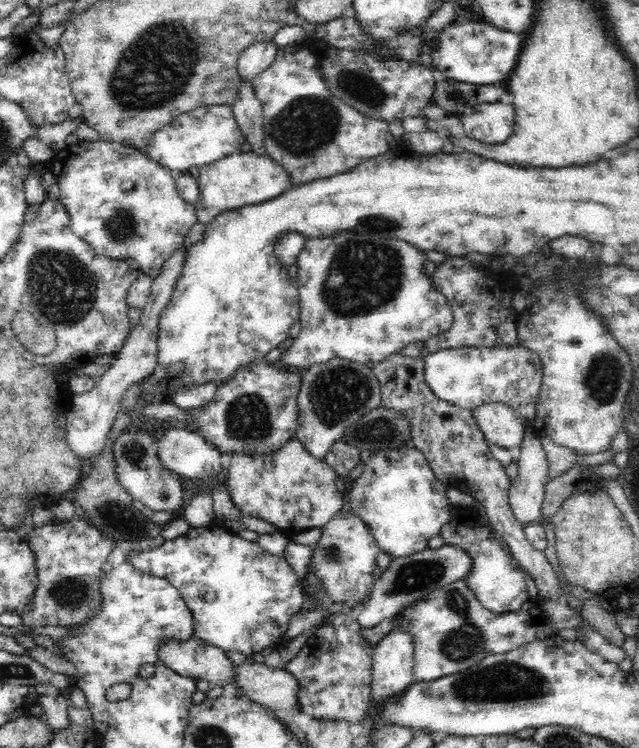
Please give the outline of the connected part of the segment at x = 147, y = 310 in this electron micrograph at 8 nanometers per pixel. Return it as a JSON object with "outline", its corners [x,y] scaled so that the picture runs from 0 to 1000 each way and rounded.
{"outline":[[[285,325],[272,332],[266,338],[266,345],[254,356],[254,364],[239,372],[236,392],[221,414],[219,432],[205,439],[189,463],[191,468],[186,468],[182,479],[177,479],[175,489],[153,505],[150,516],[146,516],[141,524],[111,528],[111,544],[105,553],[103,590],[110,594],[110,600],[116,603],[116,608],[122,608],[136,620],[147,618],[147,612],[158,608],[175,567],[182,561],[182,551],[188,545],[188,535],[191,535],[194,524],[207,513],[235,503],[247,487],[246,449],[250,418],[266,404],[274,380],[285,365],[291,341],[291,332],[286,332]]]}

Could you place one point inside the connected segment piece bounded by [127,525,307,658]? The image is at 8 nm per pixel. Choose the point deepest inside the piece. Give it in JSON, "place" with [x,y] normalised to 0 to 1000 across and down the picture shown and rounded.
{"place":[396,795]}

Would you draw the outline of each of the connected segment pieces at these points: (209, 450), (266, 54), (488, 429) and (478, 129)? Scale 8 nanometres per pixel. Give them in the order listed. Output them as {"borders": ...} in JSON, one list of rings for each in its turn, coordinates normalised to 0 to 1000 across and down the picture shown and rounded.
{"borders":[[[[277,570],[258,572],[255,582],[246,591],[246,598],[246,608],[254,616],[254,624],[269,630],[279,638],[310,640],[332,638],[340,640],[344,631],[357,628],[352,610],[341,600],[332,599],[329,592],[322,592],[322,587],[313,579],[297,576],[297,574],[285,574]]],[[[410,55],[379,68],[371,86],[376,107],[394,108],[405,96],[416,94],[429,83],[435,66],[427,55]]],[[[762,539],[742,545],[740,557],[765,594],[801,600],[815,595],[828,568],[798,543]]],[[[784,135],[746,139],[736,146],[736,152],[723,154],[721,163],[726,167],[729,182],[742,187],[751,187],[757,193],[786,193],[804,178],[808,148],[803,139],[789,139]]]]}

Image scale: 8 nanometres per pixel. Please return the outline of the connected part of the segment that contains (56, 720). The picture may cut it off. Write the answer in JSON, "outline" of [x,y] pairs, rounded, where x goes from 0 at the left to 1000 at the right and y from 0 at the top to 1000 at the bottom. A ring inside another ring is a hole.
{"outline":[[[58,916],[50,918],[47,924],[55,930],[55,939],[66,943],[66,960],[78,973],[100,976],[110,971],[102,925],[85,921],[78,916]]]}

